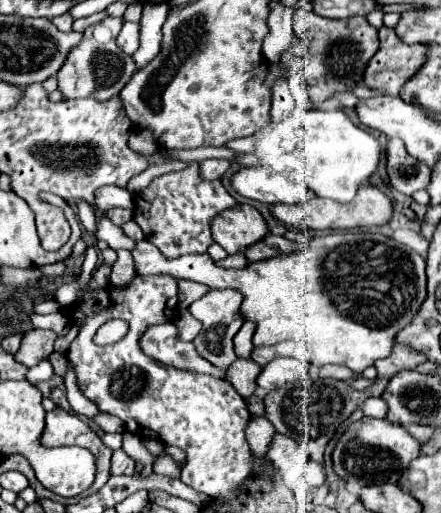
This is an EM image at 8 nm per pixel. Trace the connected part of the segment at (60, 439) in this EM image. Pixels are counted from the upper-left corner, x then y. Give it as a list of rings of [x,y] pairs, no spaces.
[[[64,408],[50,410],[46,414],[46,430],[42,434],[42,442],[44,442],[44,446],[50,446],[50,448],[52,446],[82,446],[82,448],[88,448],[96,456],[96,480],[88,488],[88,492],[84,496],[98,492],[106,484],[106,480],[110,478],[110,456],[112,456],[112,450],[106,448],[104,442],[100,440],[100,436],[86,422],[82,422],[76,414],[68,414]]]

